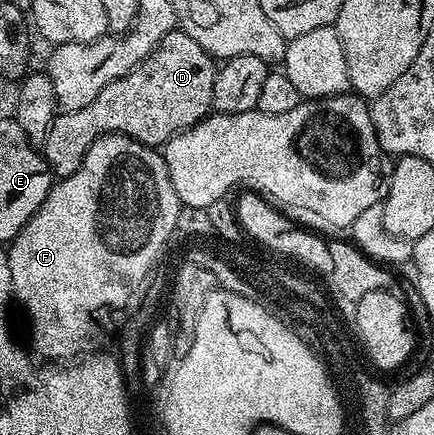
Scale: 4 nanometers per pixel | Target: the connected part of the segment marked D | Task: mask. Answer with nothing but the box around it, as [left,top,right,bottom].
[42,31,217,178]

